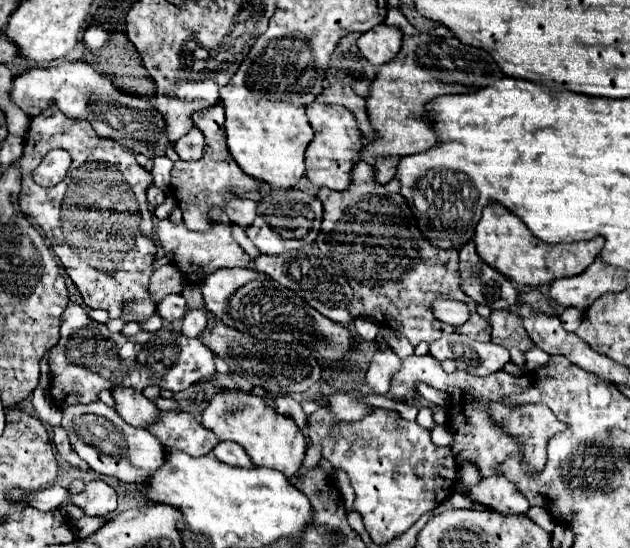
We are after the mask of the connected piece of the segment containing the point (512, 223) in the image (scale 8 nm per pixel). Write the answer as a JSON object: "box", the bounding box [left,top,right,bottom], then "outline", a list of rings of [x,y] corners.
{"box":[474,202,604,286],"outline":[[[490,202],[482,210],[482,218],[474,232],[474,244],[480,258],[502,272],[506,278],[514,280],[520,286],[540,286],[554,282],[564,276],[576,276],[584,272],[600,254],[604,246],[604,238],[596,236],[586,242],[574,242],[574,244],[548,244],[534,238],[534,234],[524,226],[524,222],[512,214],[510,210],[504,210],[498,202]]]}

